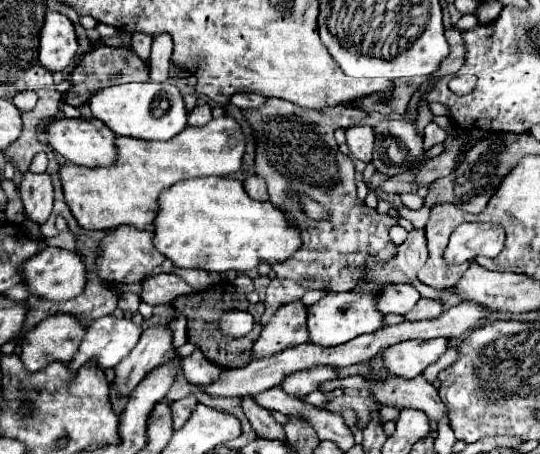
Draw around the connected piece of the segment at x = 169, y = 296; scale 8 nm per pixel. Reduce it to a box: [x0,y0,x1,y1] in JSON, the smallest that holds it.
[142,273,194,305]

